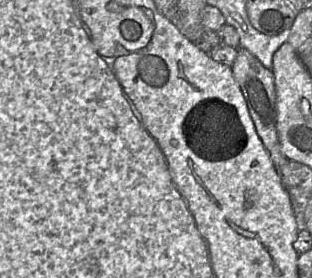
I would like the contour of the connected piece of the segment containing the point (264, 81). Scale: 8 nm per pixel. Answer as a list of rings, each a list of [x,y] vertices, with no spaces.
[[[242,47],[238,48],[231,70],[246,100],[256,132],[262,140],[271,161],[278,169],[288,158],[282,153],[278,138],[276,89],[272,70],[264,67],[254,55]]]

